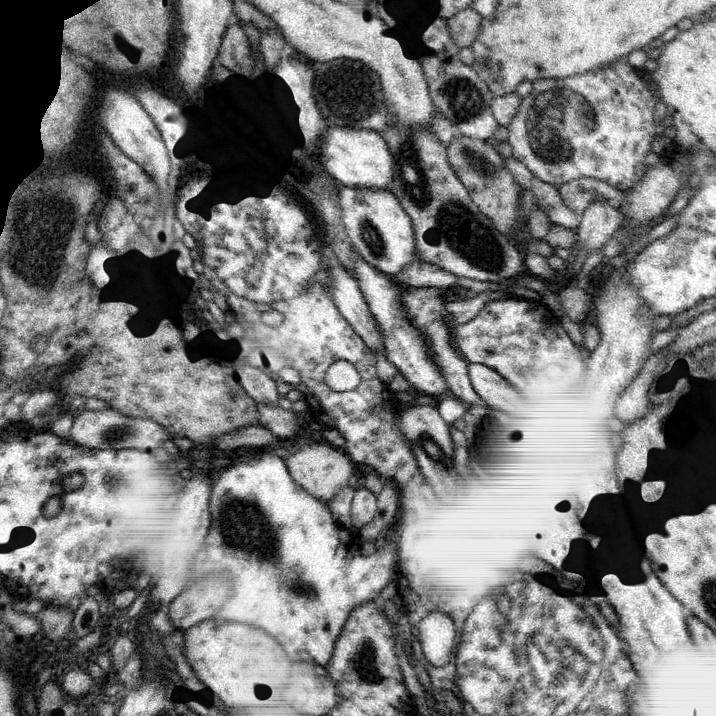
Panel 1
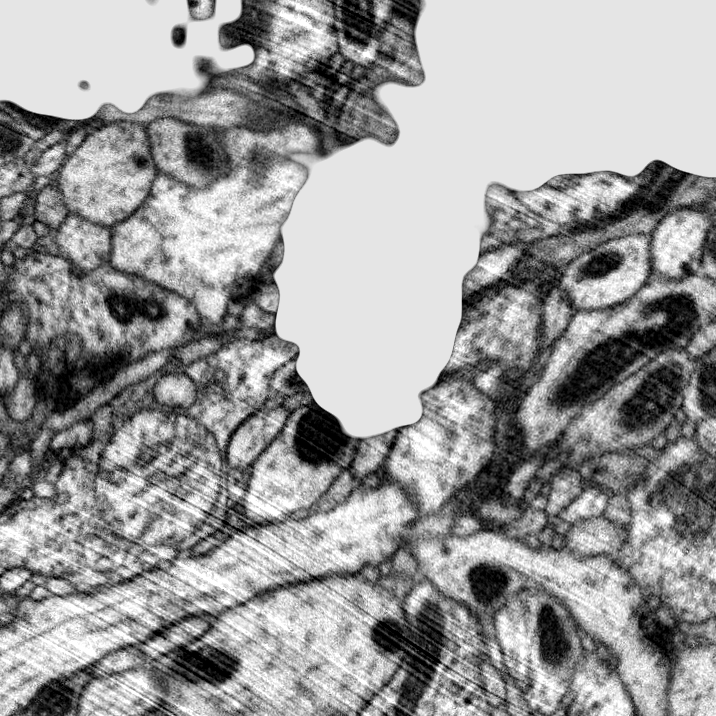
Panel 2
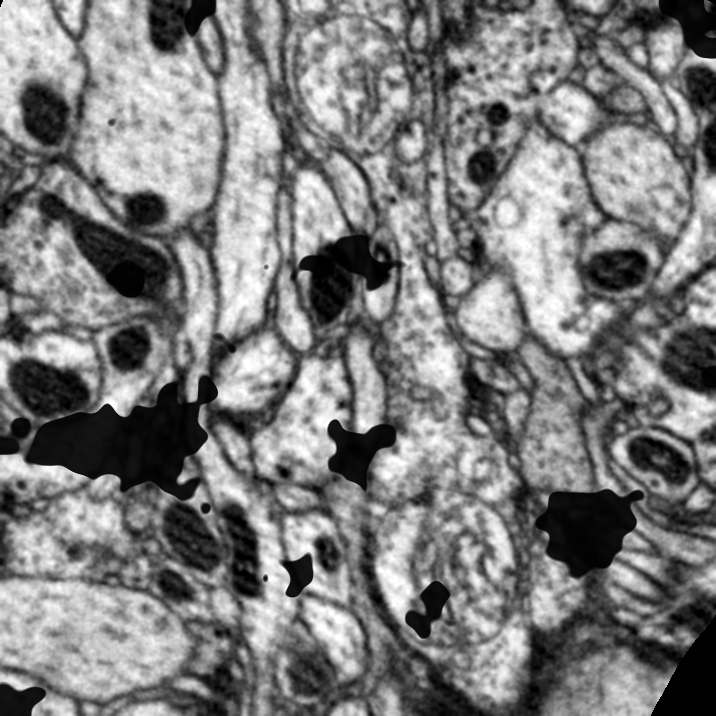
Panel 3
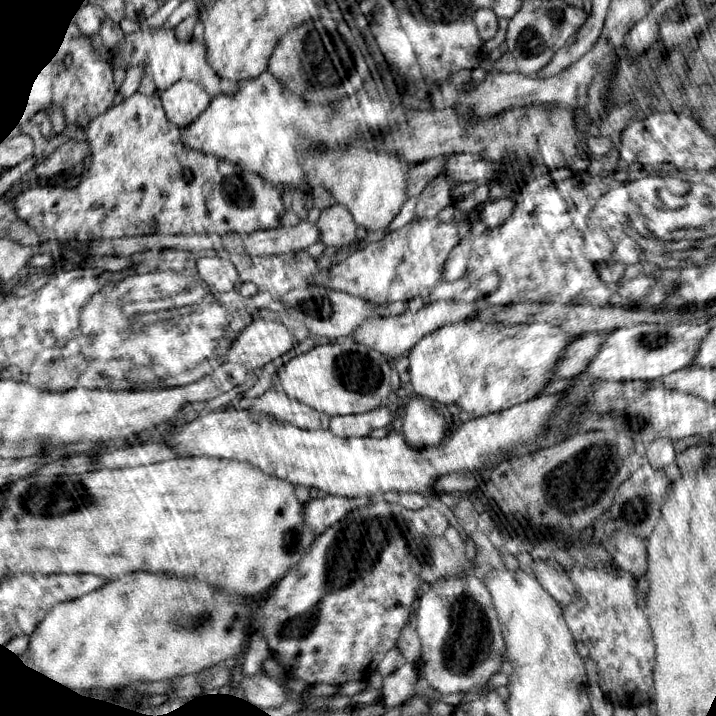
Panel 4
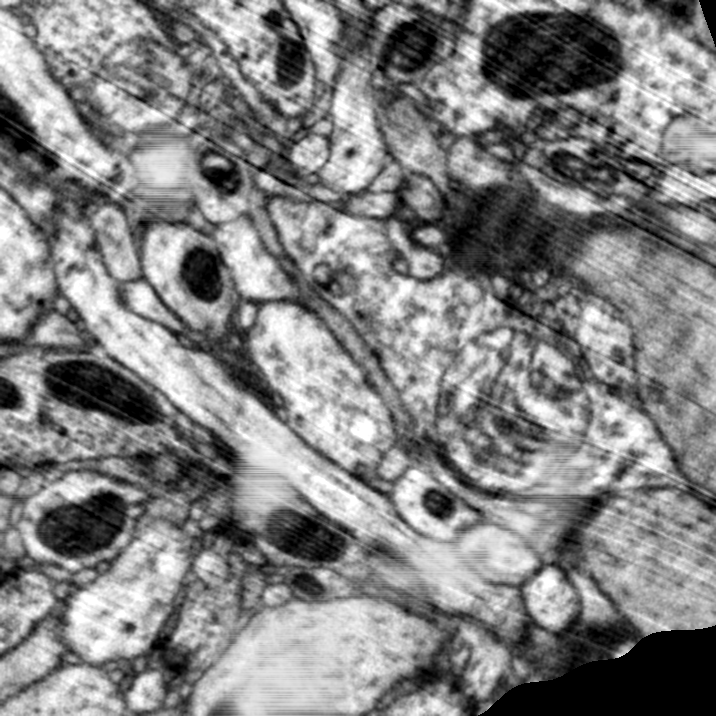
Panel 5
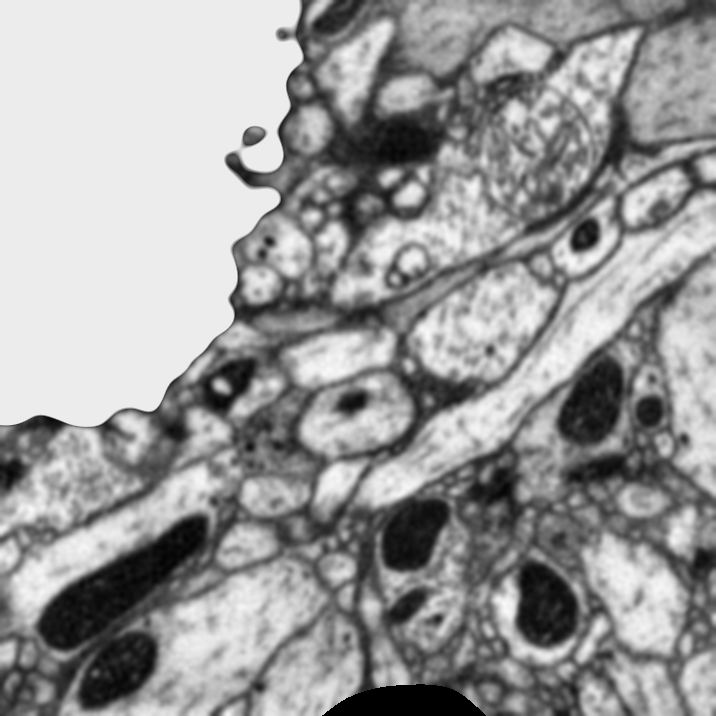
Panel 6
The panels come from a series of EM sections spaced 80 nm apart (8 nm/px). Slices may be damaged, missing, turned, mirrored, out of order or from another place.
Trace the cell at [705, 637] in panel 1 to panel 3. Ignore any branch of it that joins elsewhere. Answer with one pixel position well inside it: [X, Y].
[210, 43]

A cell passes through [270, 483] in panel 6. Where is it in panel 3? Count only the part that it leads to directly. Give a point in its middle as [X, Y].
[283, 220]

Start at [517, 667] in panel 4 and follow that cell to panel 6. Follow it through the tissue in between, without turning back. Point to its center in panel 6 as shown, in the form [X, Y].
[649, 607]

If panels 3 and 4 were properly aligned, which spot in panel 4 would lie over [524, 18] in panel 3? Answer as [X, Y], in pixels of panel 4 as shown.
[105, 147]

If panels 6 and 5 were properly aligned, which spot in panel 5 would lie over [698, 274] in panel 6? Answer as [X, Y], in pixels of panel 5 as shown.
[442, 625]

